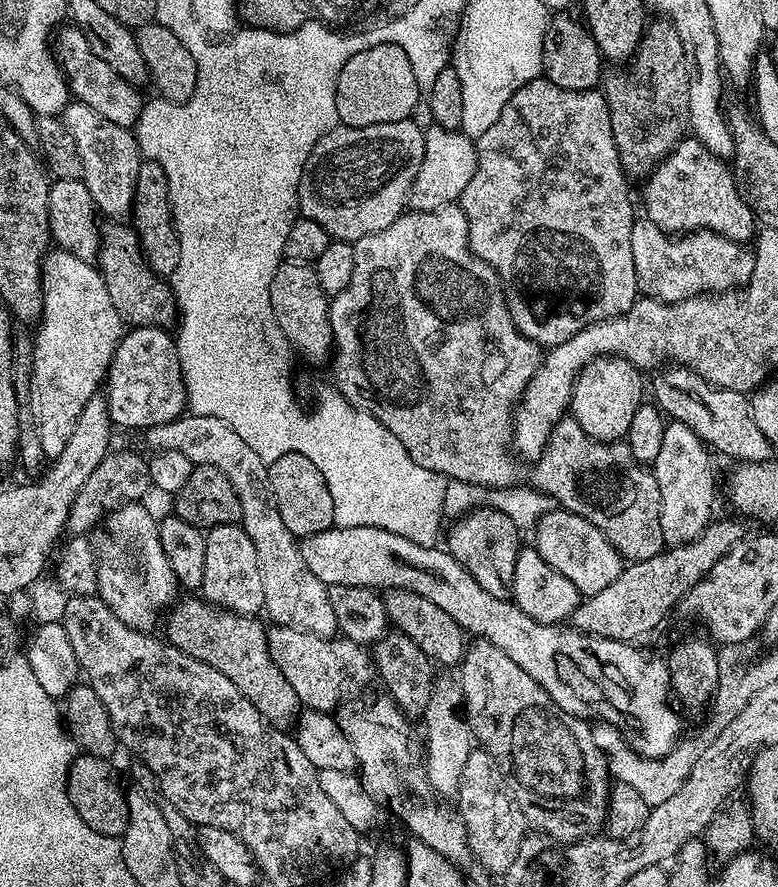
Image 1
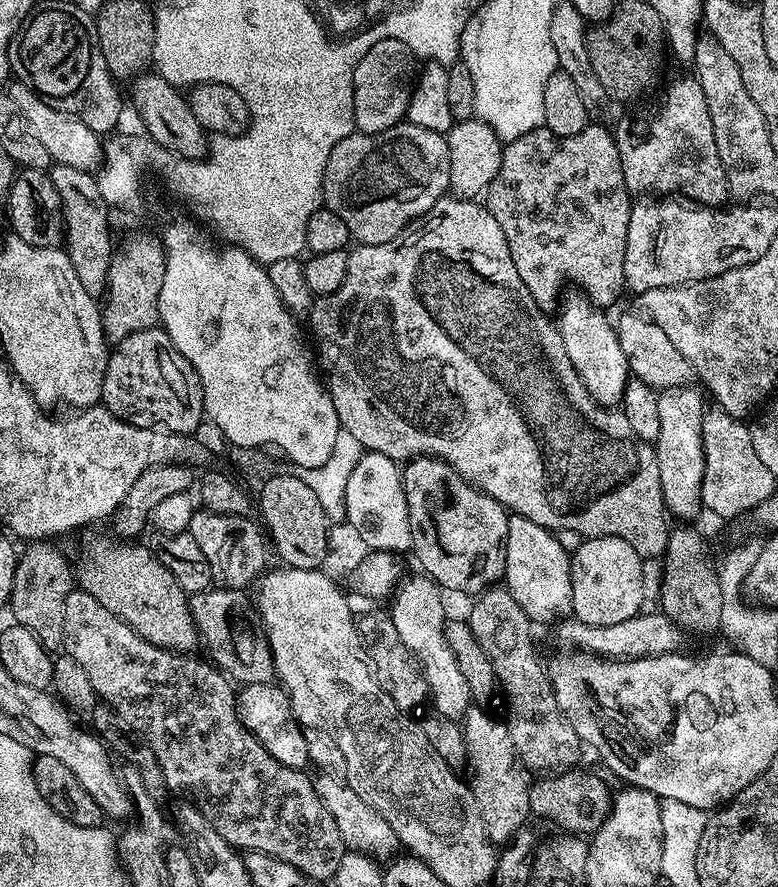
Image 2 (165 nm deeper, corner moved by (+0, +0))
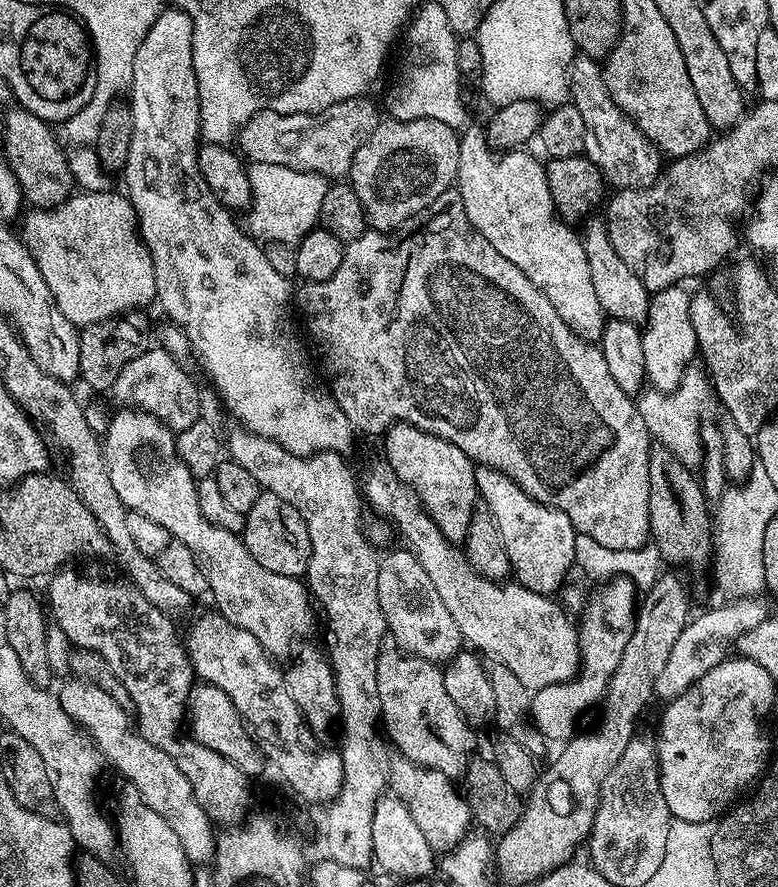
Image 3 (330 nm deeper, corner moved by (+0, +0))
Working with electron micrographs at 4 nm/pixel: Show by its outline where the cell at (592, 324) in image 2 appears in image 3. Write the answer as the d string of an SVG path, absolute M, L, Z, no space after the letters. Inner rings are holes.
M465 127L460 136L458 170L454 185L462 194L466 218L470 218L474 230L478 230L478 234L482 234L482 238L486 238L490 246L494 246L494 250L502 254L502 258L514 262L514 266L518 266L518 270L522 270L522 274L526 274L526 278L530 278L530 282L534 282L534 286L538 286L538 290L542 290L542 294L550 298L550 306L558 310L562 322L566 322L566 326L570 326L574 334L589 342L599 341L604 332L606 317L598 302L598 294L594 294L584 242L577 233L575 236L564 225L567 223L556 211L545 165L539 164L528 150L493 150L486 139L485 129L472 127Z

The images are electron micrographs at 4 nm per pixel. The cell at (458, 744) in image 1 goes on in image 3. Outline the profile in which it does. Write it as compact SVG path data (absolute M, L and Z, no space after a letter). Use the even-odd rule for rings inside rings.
M411 551L392 552L380 561L378 570L378 602L388 623L388 632L397 640L405 653L429 660L431 664L443 666L462 651L460 631L450 610L442 602L430 574L422 570L418 558Z

